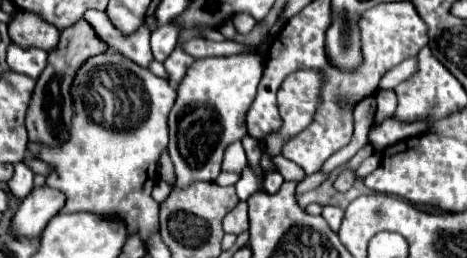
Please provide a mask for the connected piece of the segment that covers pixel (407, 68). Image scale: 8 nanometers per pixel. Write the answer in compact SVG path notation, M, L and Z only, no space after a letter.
M416 57L402 61L400 65L392 67L388 73L384 73L384 79L380 79L382 89L394 89L398 83L402 83L404 79L408 79L412 73L416 71Z

